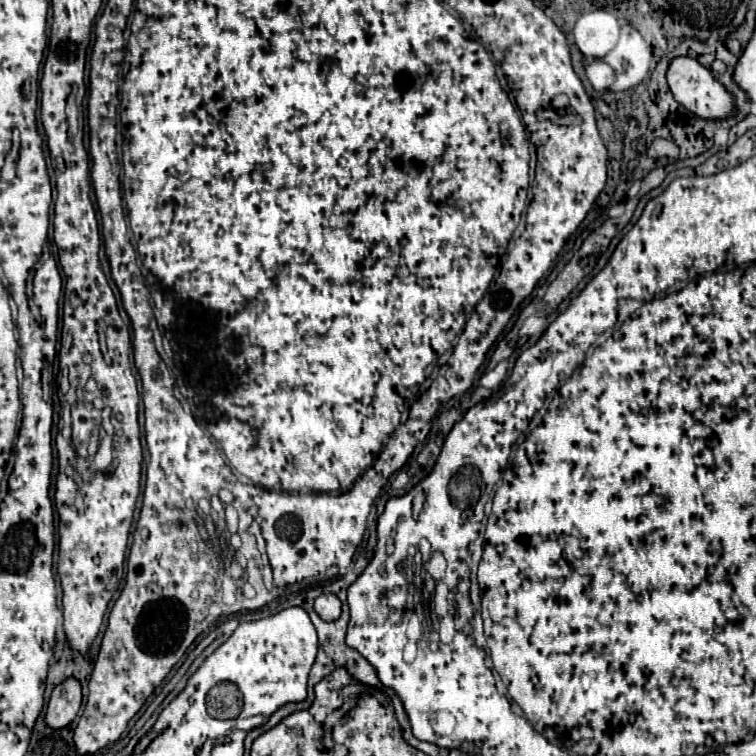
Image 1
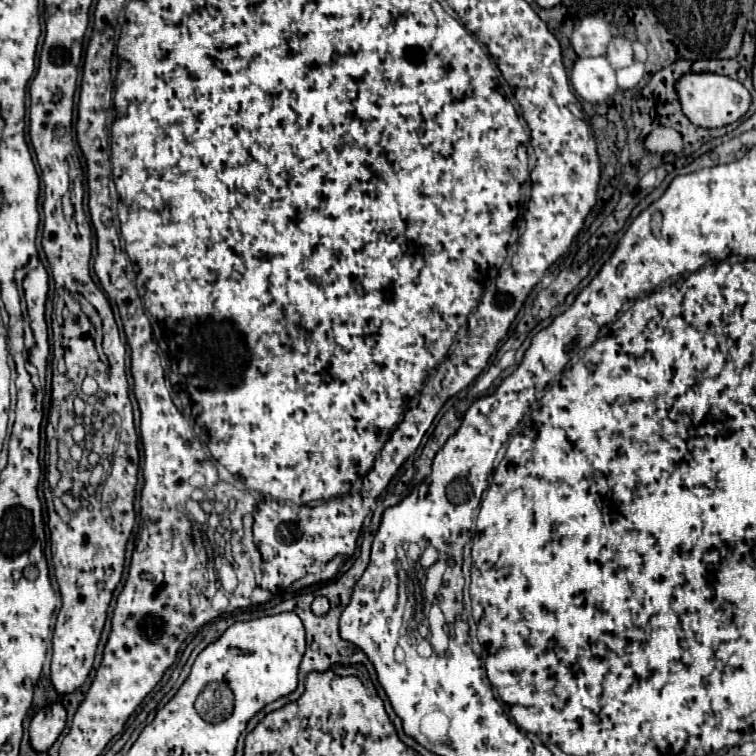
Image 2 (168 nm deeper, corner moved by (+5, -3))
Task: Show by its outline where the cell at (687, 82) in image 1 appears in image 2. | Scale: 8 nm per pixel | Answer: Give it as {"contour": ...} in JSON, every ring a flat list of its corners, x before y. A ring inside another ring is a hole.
{"contour":[[714,73,684,75,676,83,676,87,678,87,682,111,696,127,710,129,710,127,724,127,728,123,734,123,750,109,750,103,752,103,750,91,740,81,730,79,730,77,722,77,722,75,714,75]]}

